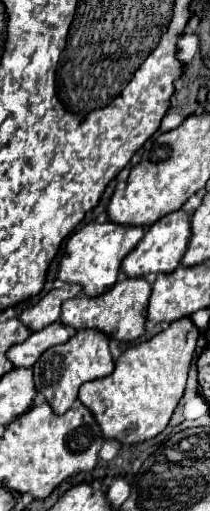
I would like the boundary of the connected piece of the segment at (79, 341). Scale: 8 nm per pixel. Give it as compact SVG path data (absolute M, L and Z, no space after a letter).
M76 331L70 341L50 347L42 359L38 359L38 363L32 367L36 389L40 395L44 395L56 413L66 413L74 401L78 401L78 389L82 383L112 373L114 359L108 345L110 339L106 339L106 335L98 335L98 331Z

